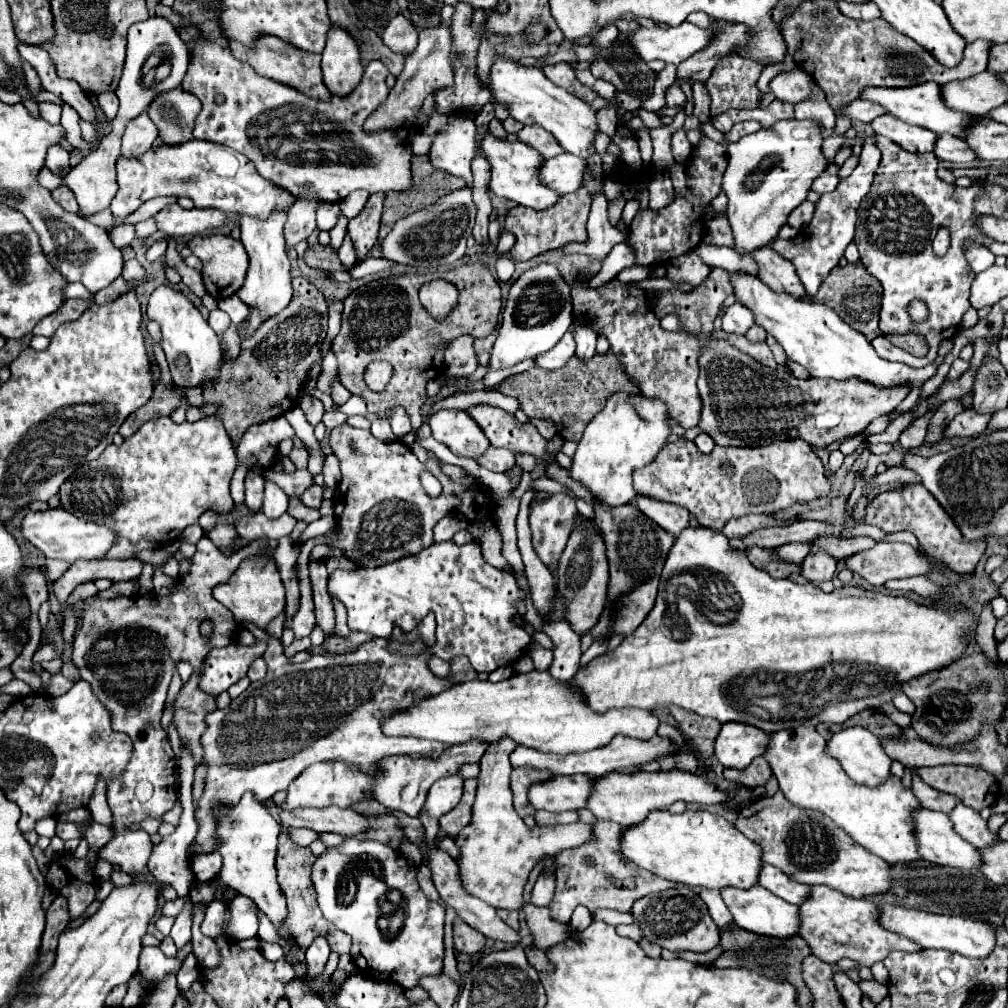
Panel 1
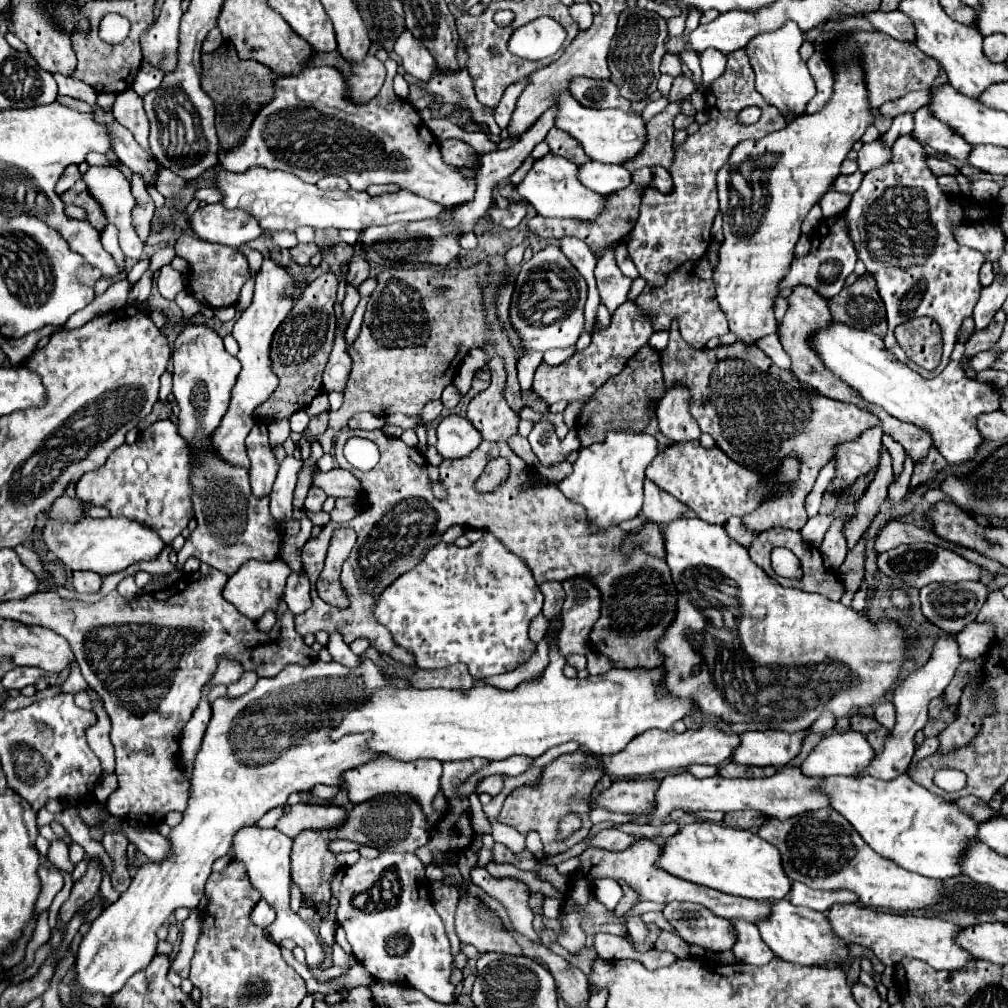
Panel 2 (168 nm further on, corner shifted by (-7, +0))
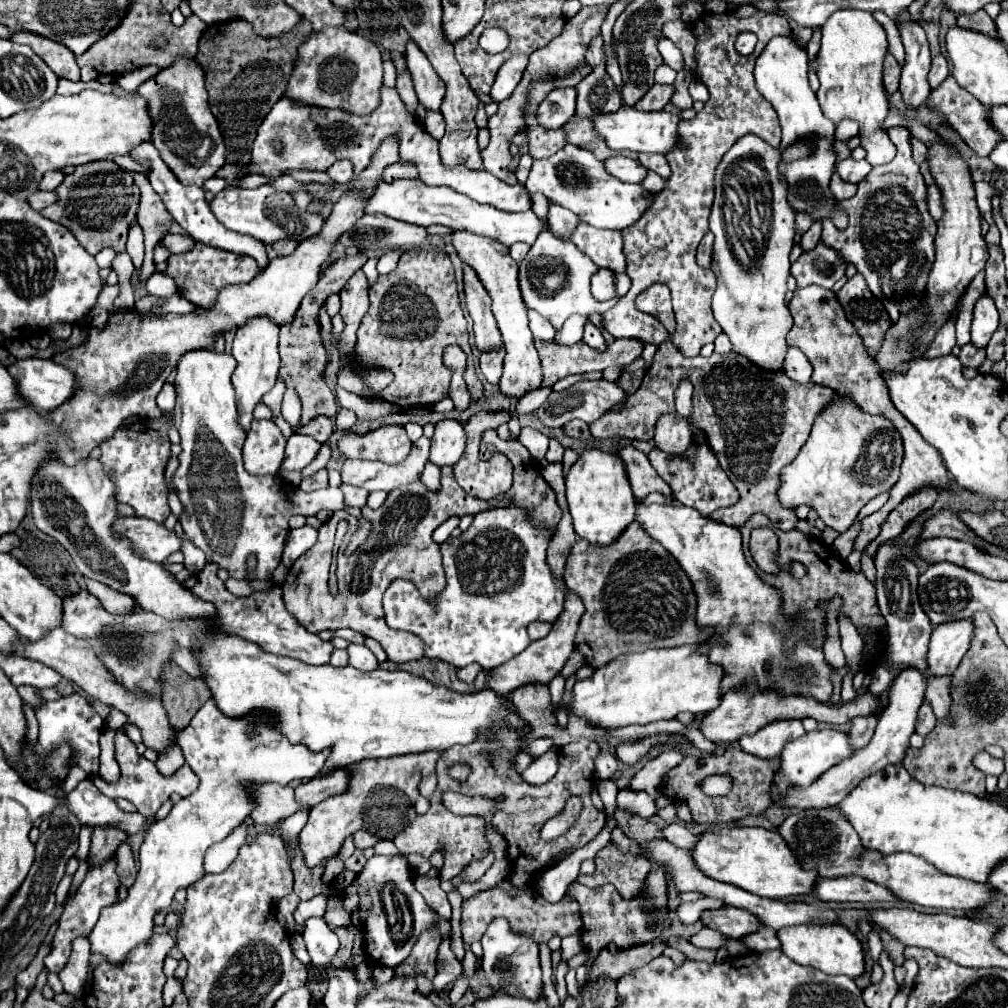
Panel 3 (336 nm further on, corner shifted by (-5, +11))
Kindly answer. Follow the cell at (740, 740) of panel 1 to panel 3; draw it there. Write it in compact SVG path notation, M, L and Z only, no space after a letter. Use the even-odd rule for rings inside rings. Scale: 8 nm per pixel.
M779 720L779 722L767 724L755 734L741 736L739 744L747 754L753 754L759 758L775 758L781 754L783 746L789 740L801 738L803 734L805 730L799 720Z

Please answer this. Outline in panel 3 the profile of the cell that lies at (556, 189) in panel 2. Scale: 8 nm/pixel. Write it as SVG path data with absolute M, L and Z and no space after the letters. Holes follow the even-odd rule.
M567 144L557 154L535 160L525 182L529 194L541 192L553 204L569 208L583 222L603 228L603 230L625 230L635 224L653 202L653 194L647 192L641 184L627 184L613 178L605 170L605 162L597 160L593 152Z

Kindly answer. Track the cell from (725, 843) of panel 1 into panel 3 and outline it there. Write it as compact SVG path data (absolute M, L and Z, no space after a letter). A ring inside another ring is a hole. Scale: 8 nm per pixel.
M717 828L715 832L705 832L695 850L693 850L693 862L697 868L719 882L727 882L733 886L739 886L751 894L783 900L789 896L799 894L811 894L819 874L817 870L805 870L801 868L799 860L791 852L789 846L785 846L785 840L779 832L771 832L765 828Z

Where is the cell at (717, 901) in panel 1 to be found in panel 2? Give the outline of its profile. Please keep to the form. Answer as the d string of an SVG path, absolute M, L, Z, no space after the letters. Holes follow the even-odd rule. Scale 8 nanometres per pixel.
M733 919L731 923L737 931L737 941L733 947L737 961L751 965L767 965L775 957L773 951L763 943L753 923L743 923L743 919Z

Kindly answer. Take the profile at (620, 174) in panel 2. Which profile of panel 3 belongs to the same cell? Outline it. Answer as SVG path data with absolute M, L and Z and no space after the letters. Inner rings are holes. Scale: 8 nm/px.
M613 156L605 160L605 168L611 172L611 176L623 180L623 182L641 182L647 176L647 168L641 166L637 160L625 158L625 156Z

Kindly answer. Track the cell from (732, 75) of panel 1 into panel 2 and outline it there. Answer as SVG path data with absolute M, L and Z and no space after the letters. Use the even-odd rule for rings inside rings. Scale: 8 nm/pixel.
M745 49L727 55L725 73L713 81L705 93L705 109L709 111L709 121L701 125L695 135L689 135L681 147L673 147L675 163L669 171L673 177L673 191L669 195L653 189L643 193L639 219L633 227L631 241L627 243L639 275L647 279L647 287L637 297L637 305L645 313L651 313L655 331L669 329L671 319L679 317L681 335L693 347L705 347L711 337L729 331L727 315L719 311L715 299L713 281L709 281L709 285L701 285L703 281L689 281L695 261L705 255L711 243L711 225L719 211L715 175L743 139L761 139L787 125L775 107L761 103L761 95L753 87L753 69ZM749 105L761 107L763 115L757 123L743 127L737 123L737 113Z

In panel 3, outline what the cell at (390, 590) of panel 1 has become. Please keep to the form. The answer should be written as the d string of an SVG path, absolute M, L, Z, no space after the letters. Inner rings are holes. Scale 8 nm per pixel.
M521 506L493 508L479 512L459 538L449 538L441 544L443 568L447 574L447 588L435 602L427 602L417 586L409 580L393 580L383 594L385 622L389 628L405 630L419 636L425 642L425 656L449 662L463 668L477 662L483 670L491 670L497 664L511 660L529 646L527 626L531 622L555 622L563 612L567 584L563 578L555 578L547 566L547 544L553 538L555 528L539 528L529 520L529 512Z

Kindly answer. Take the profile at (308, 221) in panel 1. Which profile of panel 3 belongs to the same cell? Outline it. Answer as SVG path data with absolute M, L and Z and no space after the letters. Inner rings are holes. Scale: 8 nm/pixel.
M337 160L333 166L327 168L327 174L333 180L351 180L353 178L353 164L349 160Z

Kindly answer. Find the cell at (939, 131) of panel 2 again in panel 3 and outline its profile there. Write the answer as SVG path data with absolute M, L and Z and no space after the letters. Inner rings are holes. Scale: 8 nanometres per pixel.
M947 78L939 88L931 90L931 96L929 96L927 102L929 102L931 108L935 108L935 110L939 110L941 114L945 114L949 126L951 126L953 130L957 130L957 134L965 140L965 144L967 144L971 150L975 150L979 156L989 156L989 152L993 152L993 148L1003 140L1001 134L995 132L993 124L991 124L989 118L987 118L987 116L989 116L989 108L983 106L973 94L965 92L965 88L961 88L961 86L957 84L957 80L953 80L953 78Z

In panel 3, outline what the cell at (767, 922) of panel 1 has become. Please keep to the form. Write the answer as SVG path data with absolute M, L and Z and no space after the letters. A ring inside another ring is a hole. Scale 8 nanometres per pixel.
M825 924L825 926L789 926L777 932L781 940L781 950L797 964L817 968L825 974L843 974L849 978L859 978L865 972L865 952L861 942L841 924Z

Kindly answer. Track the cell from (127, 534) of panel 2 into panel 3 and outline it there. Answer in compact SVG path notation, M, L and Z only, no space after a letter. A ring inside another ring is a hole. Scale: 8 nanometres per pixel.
M139 516L119 518L113 528L117 534L131 540L135 552L153 562L163 562L173 552L179 552L183 544L183 540L175 536L175 532L167 530L163 524Z

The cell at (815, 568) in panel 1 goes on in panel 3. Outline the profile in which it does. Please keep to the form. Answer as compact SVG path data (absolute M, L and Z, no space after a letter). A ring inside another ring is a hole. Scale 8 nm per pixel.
M837 394L815 418L811 436L799 456L781 470L777 496L781 506L809 506L825 526L845 532L859 510L899 480L903 442L891 420L867 414L847 394Z

